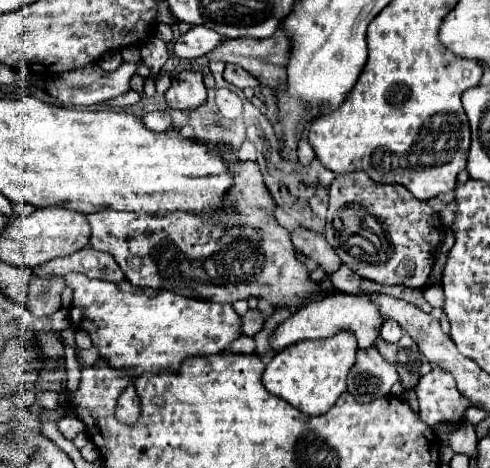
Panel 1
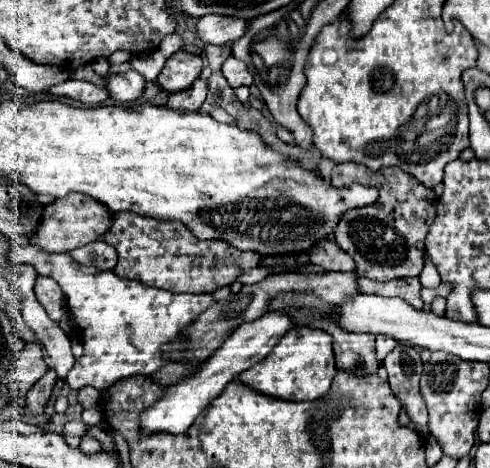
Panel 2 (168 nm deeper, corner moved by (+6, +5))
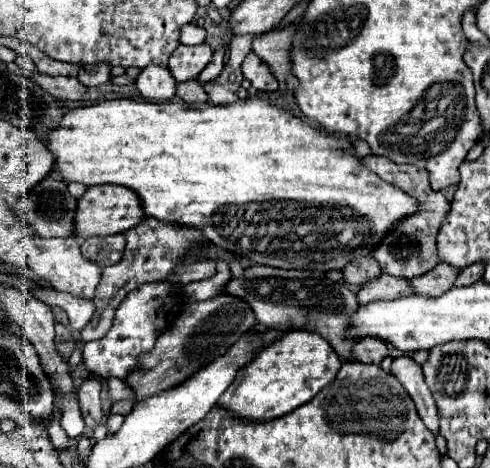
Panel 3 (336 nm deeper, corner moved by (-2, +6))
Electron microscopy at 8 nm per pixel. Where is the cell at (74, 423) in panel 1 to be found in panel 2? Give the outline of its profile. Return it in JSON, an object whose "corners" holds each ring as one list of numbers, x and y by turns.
{"corners":[[78,420,78,422,66,422,62,426,62,434,64,436,82,436,86,430,88,430,88,426,82,420]]}

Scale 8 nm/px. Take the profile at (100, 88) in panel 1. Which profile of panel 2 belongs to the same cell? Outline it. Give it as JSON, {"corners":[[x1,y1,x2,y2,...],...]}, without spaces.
{"corners":[[136,70,106,76,106,90,108,90,110,98,122,100,122,102,140,98,144,84,146,84,146,80]]}

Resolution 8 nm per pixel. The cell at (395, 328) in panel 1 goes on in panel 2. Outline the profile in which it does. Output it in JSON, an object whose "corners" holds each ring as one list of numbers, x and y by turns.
{"corners":[[376,336,376,356,378,360,382,362,384,356,396,346,396,340,394,338,388,338,388,336]]}

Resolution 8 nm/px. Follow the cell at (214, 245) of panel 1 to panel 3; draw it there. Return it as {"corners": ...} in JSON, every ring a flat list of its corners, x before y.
{"corners":[[146,217,138,227,126,231,124,237,126,237,126,251,124,251,120,263,104,269,100,285,96,289,94,305,100,311,100,321,86,325,86,329,82,331,82,339,84,341,92,341,92,339,104,337,108,333,108,329,112,327,112,317,114,317,116,309,120,307,120,301,132,289,136,289,136,287,140,287,140,285,144,285,148,281,164,281,180,265,180,257,188,249,198,247,200,239,202,239,202,235,196,229,192,229,192,227,182,227,182,225,154,221,154,217]]}

